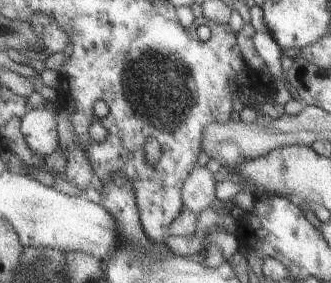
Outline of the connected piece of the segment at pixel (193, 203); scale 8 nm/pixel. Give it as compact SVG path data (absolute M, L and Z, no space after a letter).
M196 166L180 187L180 201L182 209L188 209L192 213L198 213L216 199L214 195L215 184L218 182L213 178L212 171L204 166Z

